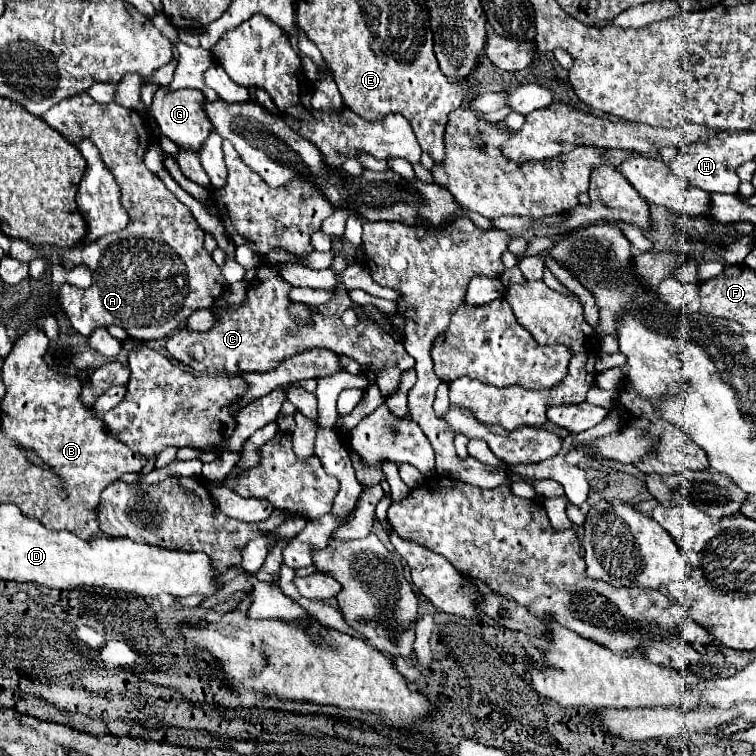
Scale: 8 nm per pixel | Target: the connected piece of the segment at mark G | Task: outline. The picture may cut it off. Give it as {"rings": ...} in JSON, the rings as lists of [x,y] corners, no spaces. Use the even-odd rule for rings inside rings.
{"rings":[[[159,87],[155,91],[155,97],[153,97],[151,115],[155,117],[161,133],[167,135],[171,141],[175,141],[183,149],[199,151],[205,137],[213,129],[203,105],[205,105],[205,95],[199,89],[177,89],[177,91],[173,91],[169,87]]]}

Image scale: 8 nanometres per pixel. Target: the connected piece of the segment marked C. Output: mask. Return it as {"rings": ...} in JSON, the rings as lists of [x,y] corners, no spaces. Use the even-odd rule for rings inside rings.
{"rings":[[[261,265],[253,283],[247,287],[245,305],[217,309],[217,313],[213,313],[215,325],[209,331],[197,333],[185,327],[177,329],[177,333],[167,339],[167,353],[197,373],[267,373],[293,355],[321,347],[335,351],[337,355],[347,355],[359,365],[365,365],[371,373],[377,375],[375,383],[379,385],[381,393],[393,395],[399,387],[401,373],[415,365],[405,347],[395,341],[393,335],[381,333],[381,329],[377,329],[377,325],[373,325],[371,321],[359,321],[351,329],[343,327],[341,313],[347,307],[353,307],[353,301],[347,297],[345,285],[337,285],[329,291],[329,303],[305,305],[311,317],[309,325],[295,321],[289,313],[289,307],[293,305],[293,301],[289,299],[291,289],[293,285],[281,277],[279,267]]]}

